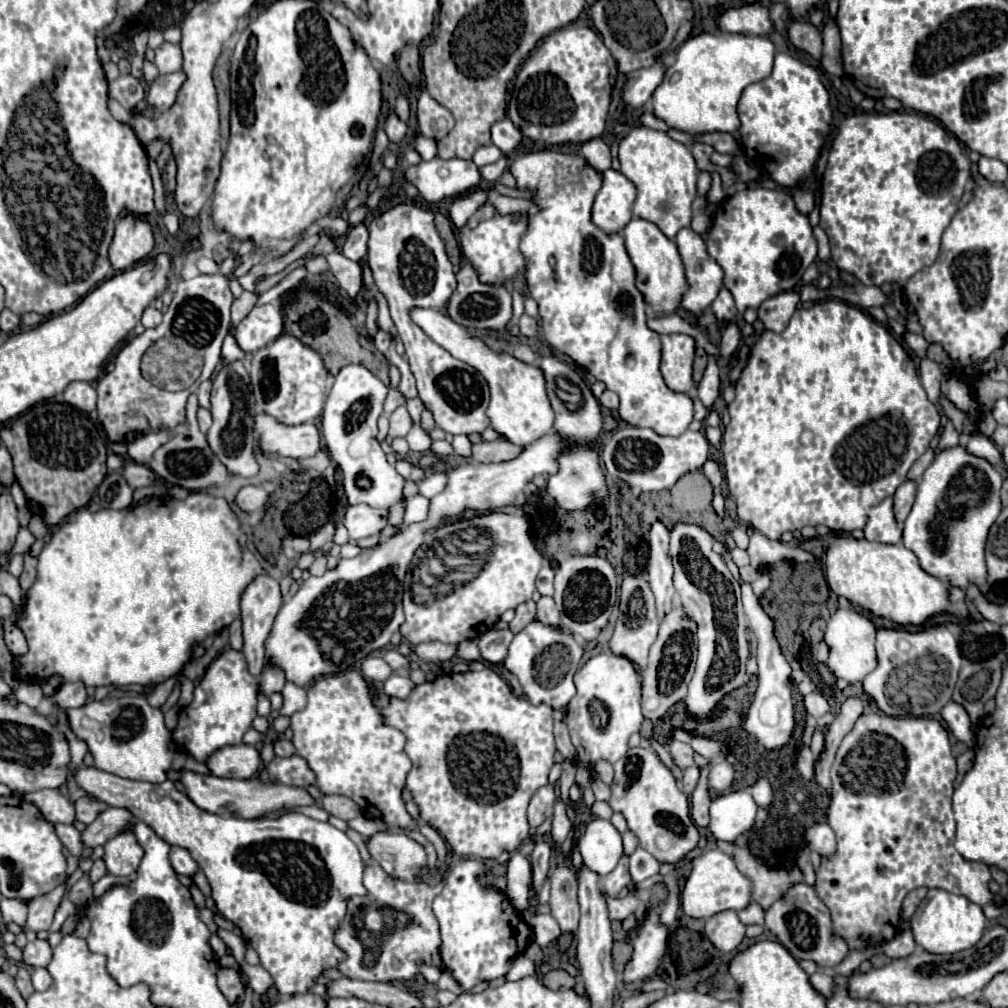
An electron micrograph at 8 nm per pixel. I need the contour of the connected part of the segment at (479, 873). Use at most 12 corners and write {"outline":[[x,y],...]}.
{"outline":[[477,859],[449,869],[433,913],[463,991],[505,977],[531,927]]}

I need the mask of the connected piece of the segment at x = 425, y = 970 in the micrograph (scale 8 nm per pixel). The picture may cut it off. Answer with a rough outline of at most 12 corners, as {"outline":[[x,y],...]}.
{"outline":[[424,963],[419,972],[430,984],[441,976],[438,968]]}

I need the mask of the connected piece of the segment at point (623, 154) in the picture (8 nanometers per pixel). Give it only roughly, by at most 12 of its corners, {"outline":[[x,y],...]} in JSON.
{"outline":[[635,123],[619,143],[635,217],[671,239],[691,223],[687,145]]}

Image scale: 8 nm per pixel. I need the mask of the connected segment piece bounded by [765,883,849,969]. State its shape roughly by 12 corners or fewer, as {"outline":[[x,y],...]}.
{"outline":[[795,883],[765,927],[797,959],[831,969],[847,955],[827,905]]}

